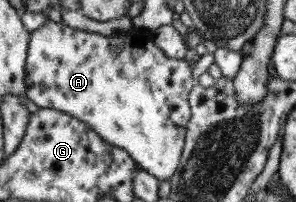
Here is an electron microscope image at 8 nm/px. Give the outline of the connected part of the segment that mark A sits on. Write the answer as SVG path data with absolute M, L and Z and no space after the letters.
M47 20L43 26L40 26L38 30L34 30L34 32L31 33L31 45L28 50L27 59L28 97L40 108L62 110L88 123L107 143L128 151L142 169L158 177L161 181L165 181L166 179L171 179L176 174L183 160L183 152L187 139L187 127L191 122L193 114L191 108L191 91L196 81L192 79L192 65L190 65L190 62L188 63L188 61L182 59L172 58L163 48L156 45L154 41L150 41L150 45L154 45L154 49L144 47L144 43L138 41L138 35L136 35L136 33L121 32L116 36L106 36L102 35L102 33L74 29L74 27L70 27L70 25L66 25L66 23L62 21L56 23L56 21Z

